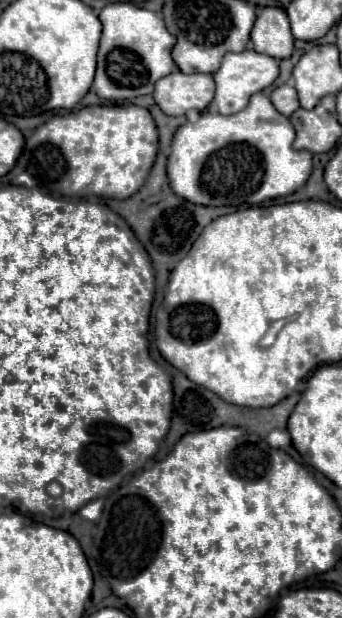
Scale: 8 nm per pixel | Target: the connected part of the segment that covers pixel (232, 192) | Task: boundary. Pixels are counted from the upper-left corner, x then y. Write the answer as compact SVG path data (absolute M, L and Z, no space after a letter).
M262 92L250 98L250 104L236 114L210 114L202 112L196 122L186 122L180 126L172 140L172 152L168 156L168 178L172 190L192 204L204 206L242 206L260 204L264 200L288 196L296 192L312 172L312 154L306 150L294 150L294 128L290 120L278 114L270 98Z

